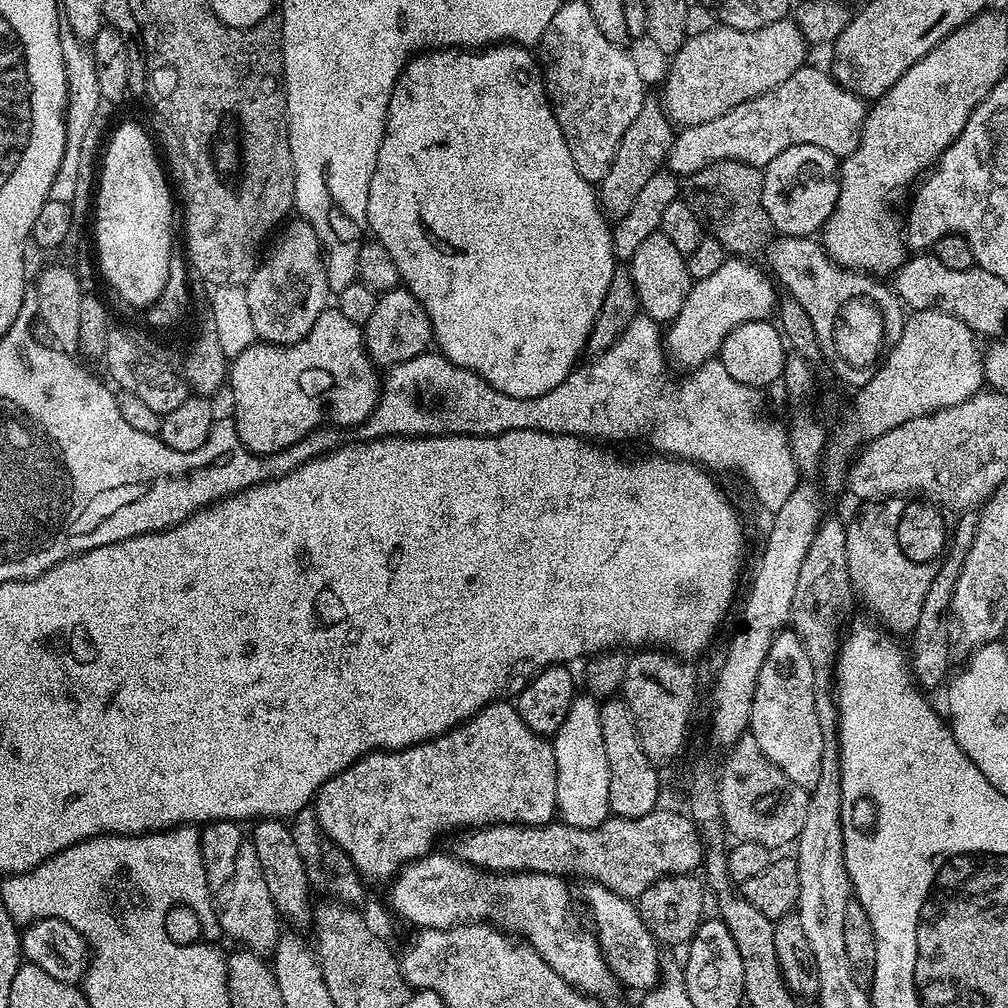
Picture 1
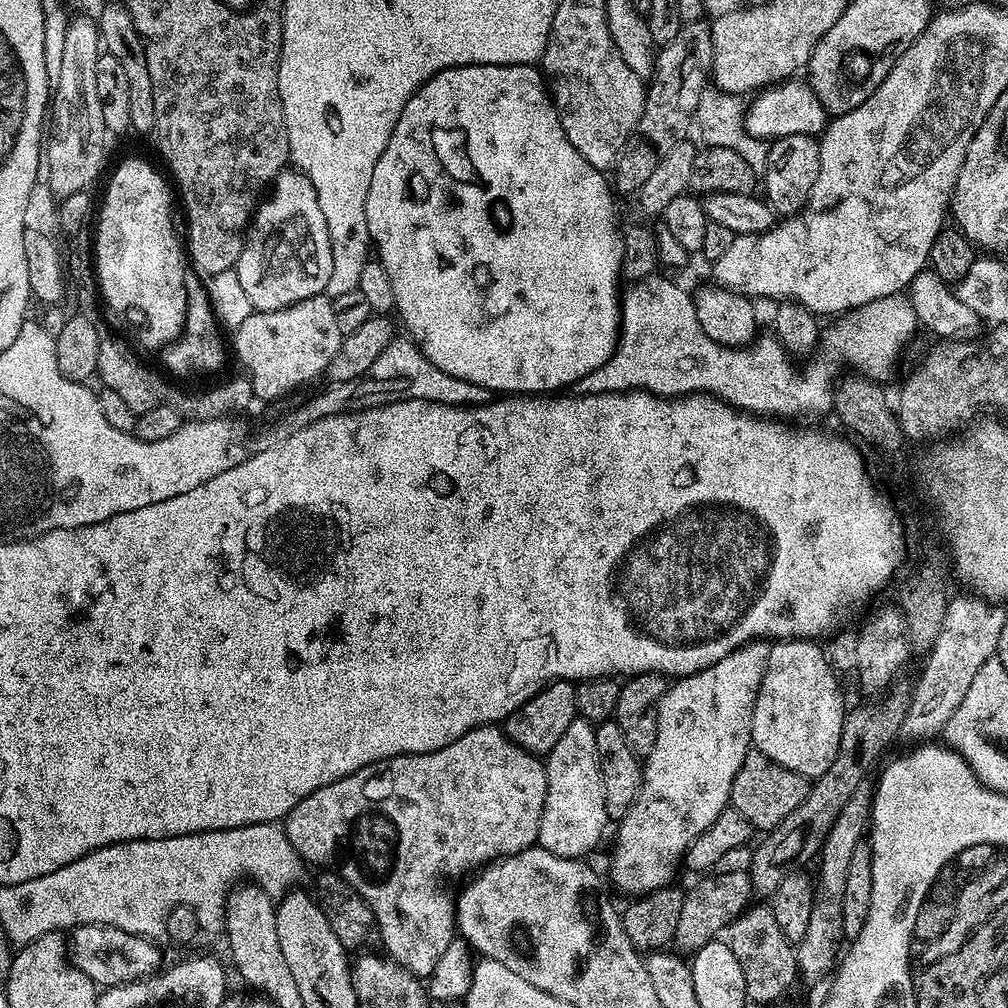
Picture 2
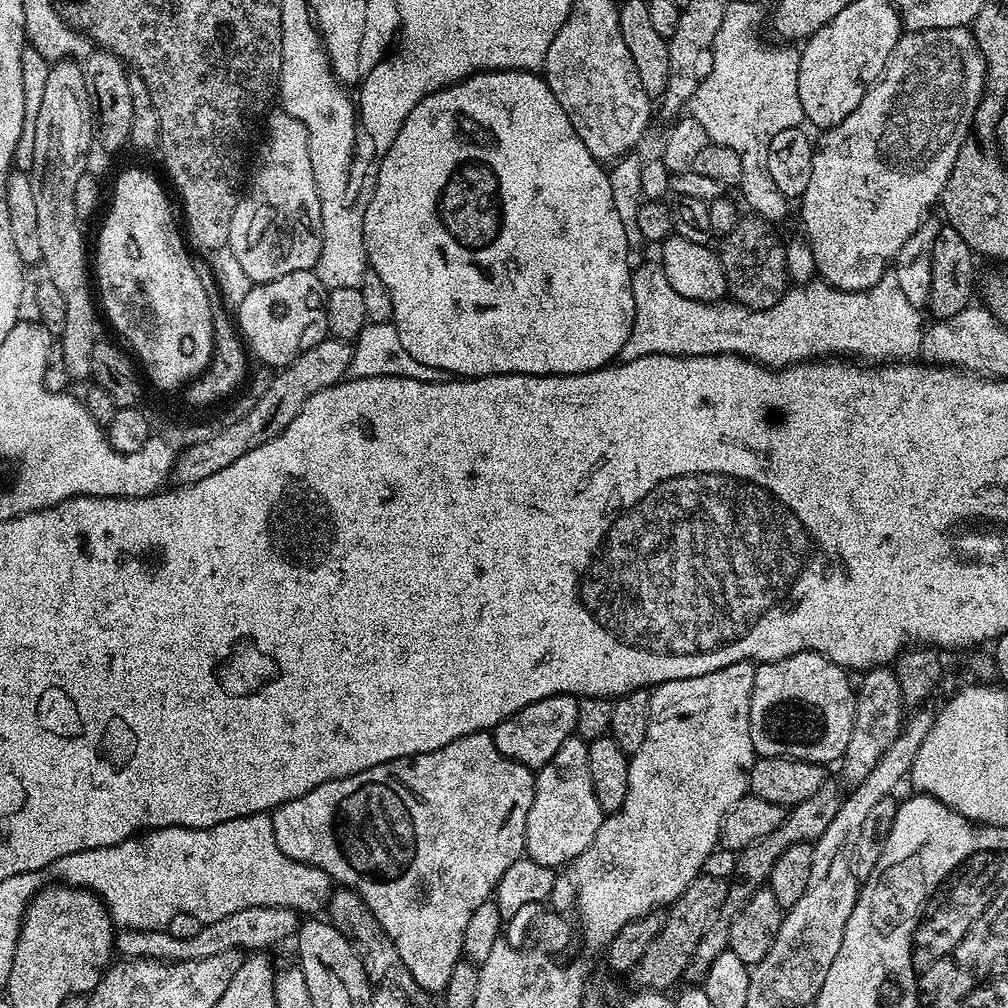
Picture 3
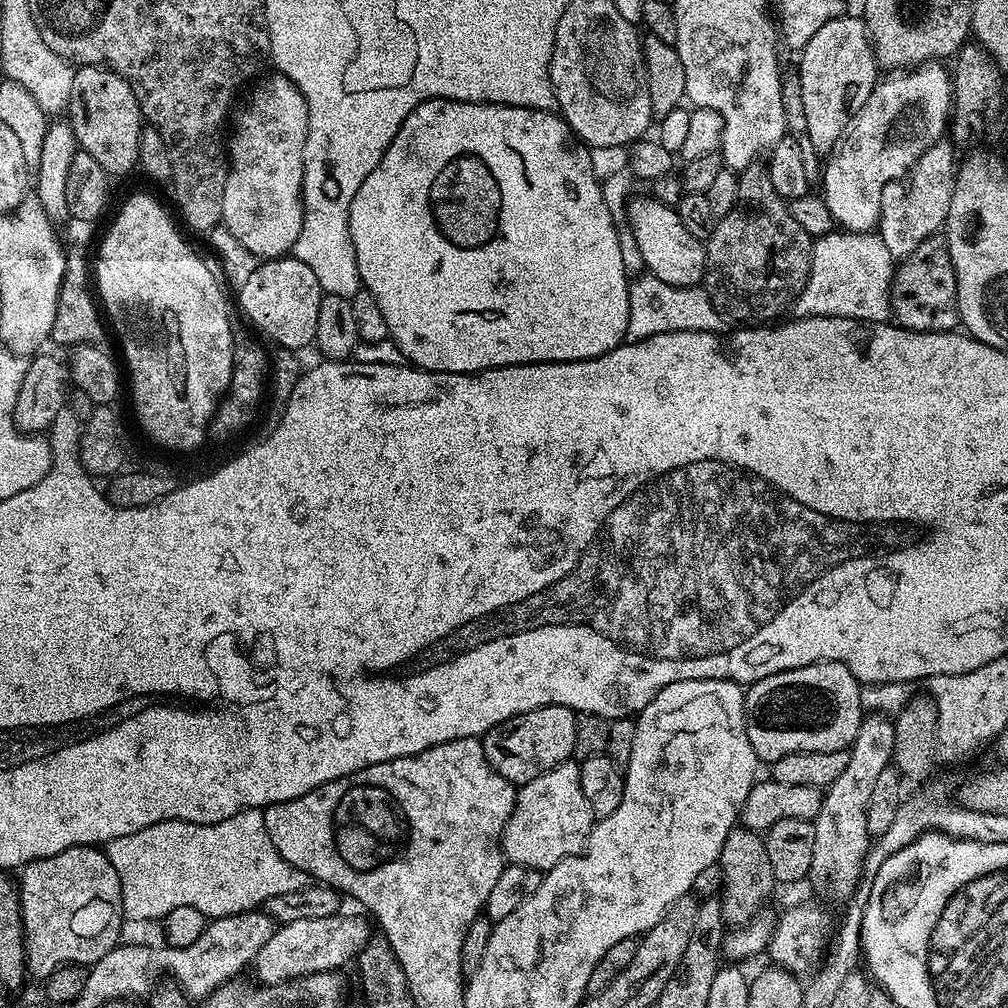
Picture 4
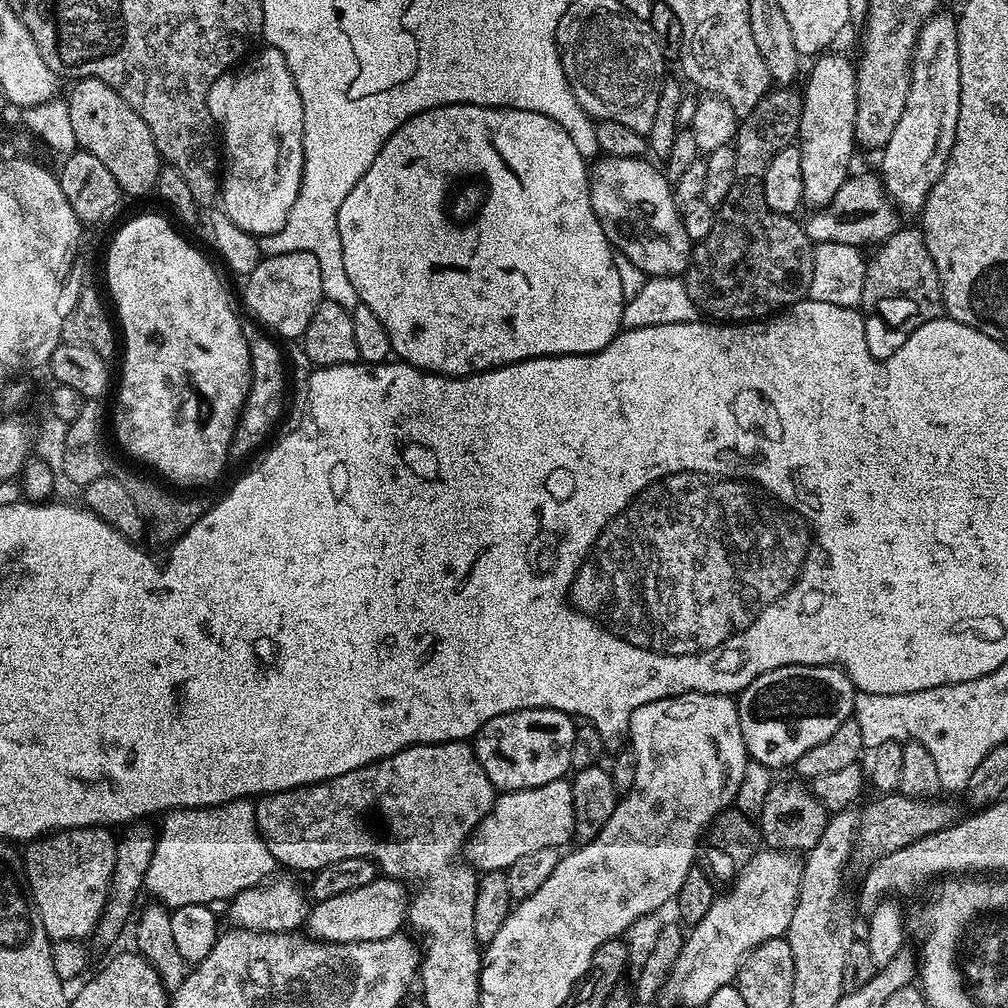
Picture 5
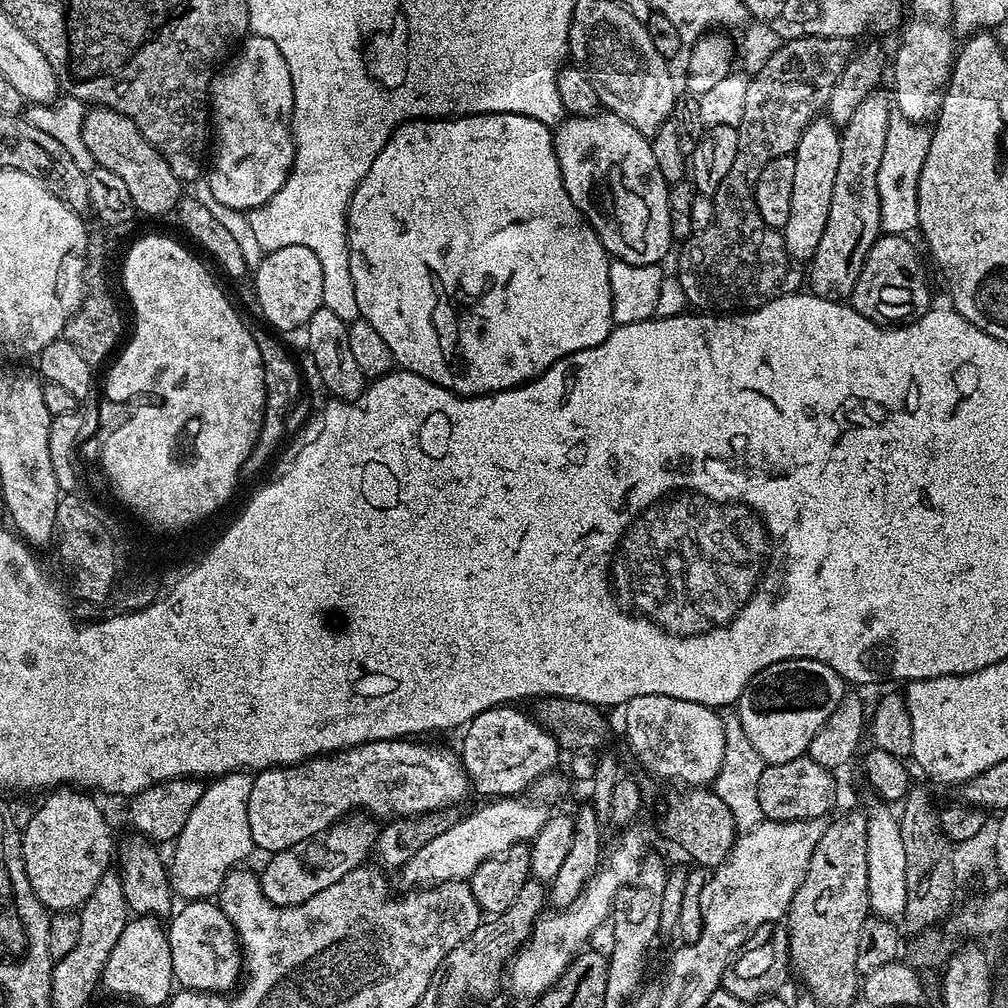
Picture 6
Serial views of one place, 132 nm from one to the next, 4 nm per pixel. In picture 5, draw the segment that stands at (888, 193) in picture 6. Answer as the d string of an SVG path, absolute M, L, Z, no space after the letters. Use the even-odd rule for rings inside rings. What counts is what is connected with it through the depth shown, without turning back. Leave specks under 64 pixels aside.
M876 174L853 175L825 208L813 211L811 215L809 220L803 221L803 225L804 233L812 239L813 245L842 242L858 249L863 249L864 244L879 246L902 226L901 217L884 190L884 181Z

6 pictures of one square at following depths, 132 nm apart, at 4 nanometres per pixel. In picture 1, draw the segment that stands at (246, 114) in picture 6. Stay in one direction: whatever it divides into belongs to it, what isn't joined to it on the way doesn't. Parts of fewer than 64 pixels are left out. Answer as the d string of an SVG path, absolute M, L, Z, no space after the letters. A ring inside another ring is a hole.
M303 218L289 219L279 229L275 240L272 253L257 263L256 272L246 285L250 318L254 321L251 331L265 344L293 344L304 340L318 314L325 310L325 301L320 300L330 296L324 287L328 283L324 269L326 260L318 234L314 234L311 224Z

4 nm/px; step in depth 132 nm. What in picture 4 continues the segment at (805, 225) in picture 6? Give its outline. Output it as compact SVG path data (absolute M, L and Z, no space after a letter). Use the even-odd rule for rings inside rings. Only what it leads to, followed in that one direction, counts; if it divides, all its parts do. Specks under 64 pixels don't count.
M843 14L826 22L818 34L799 53L802 107L806 114L807 131L819 154L831 153L850 126L854 114L862 110L866 98L876 89L878 65L868 27L859 15Z

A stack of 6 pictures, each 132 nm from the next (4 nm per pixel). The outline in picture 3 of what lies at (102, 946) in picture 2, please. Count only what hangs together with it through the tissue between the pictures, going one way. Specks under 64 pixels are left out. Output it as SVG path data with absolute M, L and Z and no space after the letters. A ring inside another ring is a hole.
M250 906L246 910L238 910L226 918L218 918L218 922L205 924L194 934L194 938L174 938L167 930L147 932L137 928L125 928L114 936L114 948L121 957L152 960L201 960L214 958L214 954L233 950L268 950L271 944L280 944L283 940L291 941L300 931L301 913L295 908L271 908L270 906Z

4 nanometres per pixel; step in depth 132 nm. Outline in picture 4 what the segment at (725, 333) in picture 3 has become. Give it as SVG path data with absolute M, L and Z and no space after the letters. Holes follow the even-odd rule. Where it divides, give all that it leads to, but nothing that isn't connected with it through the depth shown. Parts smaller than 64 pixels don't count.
M833 230L812 241L810 274L794 305L797 317L833 316L882 324L892 316L892 273L890 250L875 231ZM641 274L628 285L630 318L628 319L627 339L635 342L654 338L654 334L671 332L715 332L719 333L725 317L710 302L703 287L679 288L662 282L662 278L651 274Z

